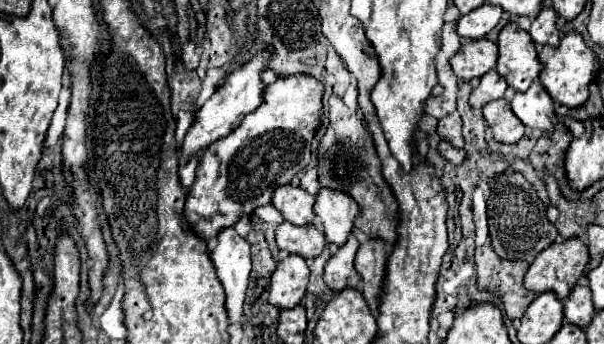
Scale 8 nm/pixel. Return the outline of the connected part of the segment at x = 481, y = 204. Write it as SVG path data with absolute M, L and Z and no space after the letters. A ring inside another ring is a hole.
M479 187L473 193L473 221L475 221L475 231L477 231L475 243L477 245L487 243L487 237L489 237L489 233L487 233L487 205L483 199L483 191Z

